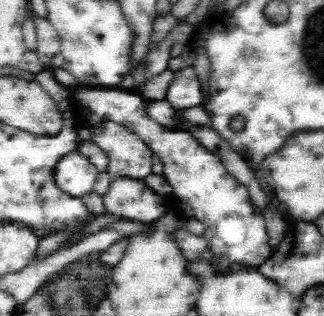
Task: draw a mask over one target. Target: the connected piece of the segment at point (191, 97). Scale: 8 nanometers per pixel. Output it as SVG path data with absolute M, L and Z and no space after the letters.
M192 66L174 72L174 79L168 85L165 101L176 110L204 104L201 83Z

